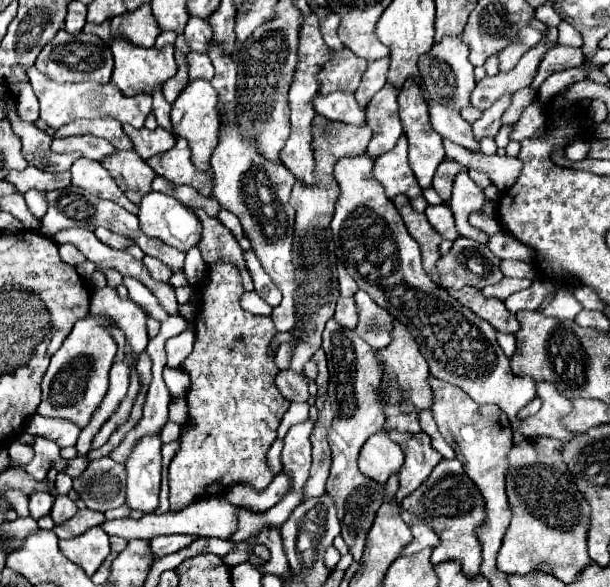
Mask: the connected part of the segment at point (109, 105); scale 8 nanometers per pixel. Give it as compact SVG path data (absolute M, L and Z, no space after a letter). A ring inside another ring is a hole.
M29 67L27 75L29 75L29 83L41 103L41 119L47 121L47 125L53 129L59 129L61 125L65 125L73 119L79 119L79 117L83 117L83 119L111 117L111 119L117 119L119 123L129 123L129 125L141 129L145 117L153 111L151 97L147 93L127 97L111 81L107 85L101 85L101 83L55 83L53 79L45 77L35 67Z

